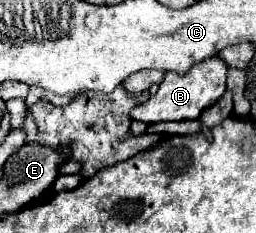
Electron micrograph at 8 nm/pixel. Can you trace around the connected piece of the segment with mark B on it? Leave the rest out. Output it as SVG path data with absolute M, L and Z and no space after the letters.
M217 56L203 60L203 64L195 64L195 68L191 68L185 74L165 72L165 78L159 86L159 92L155 96L151 96L145 104L135 106L131 110L131 120L139 120L145 124L197 120L205 108L209 108L211 104L215 104L223 96L225 80L227 80L227 64Z

